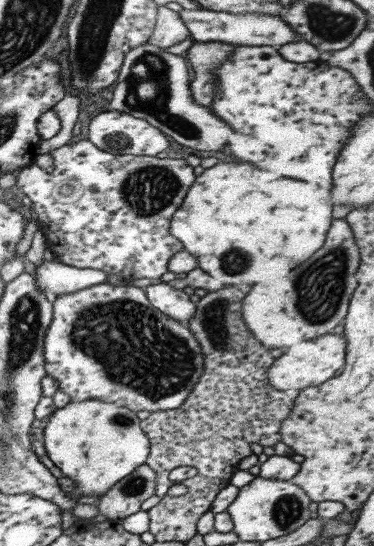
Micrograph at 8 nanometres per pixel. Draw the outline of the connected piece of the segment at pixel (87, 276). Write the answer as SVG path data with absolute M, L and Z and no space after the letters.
M46 260L35 269L36 287L48 298L71 294L105 283L108 274L101 270L75 268L59 260Z

